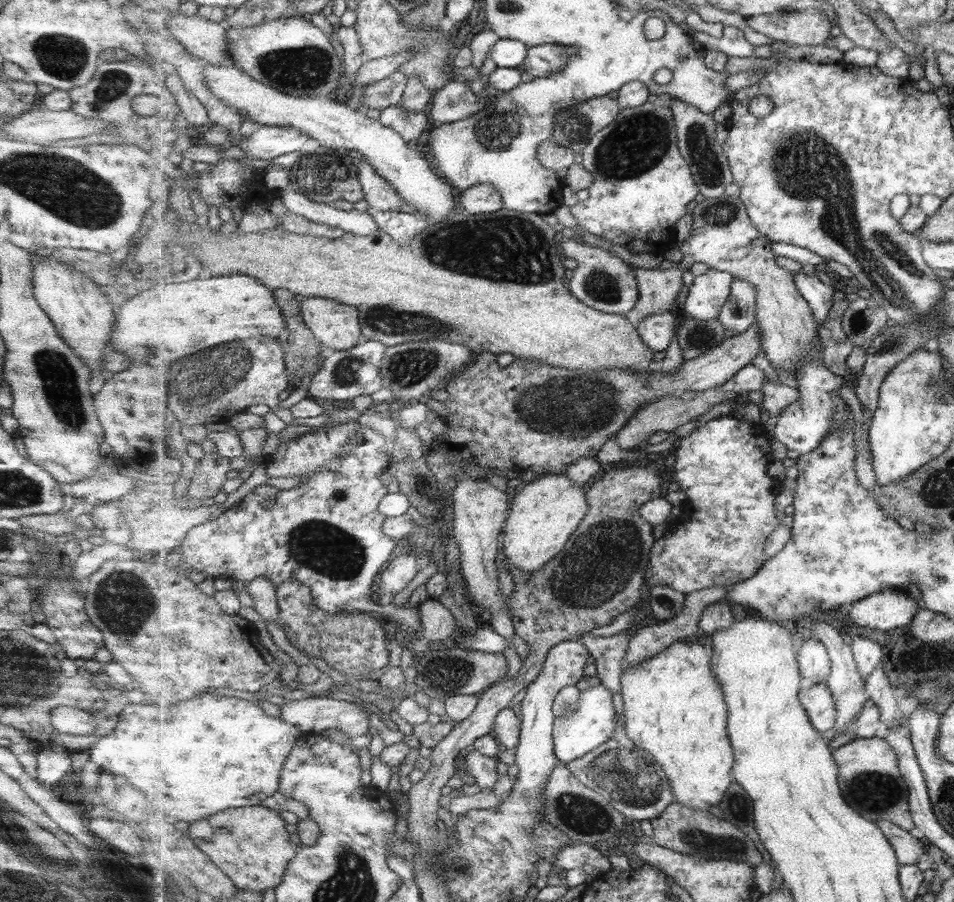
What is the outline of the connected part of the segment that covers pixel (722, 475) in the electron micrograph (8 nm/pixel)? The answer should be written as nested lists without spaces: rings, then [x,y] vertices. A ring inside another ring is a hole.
[[[728,414],[707,421],[699,428],[695,428],[688,437],[683,437],[676,443],[676,446],[672,450],[672,460],[675,471],[674,481],[680,485],[679,490],[684,492],[686,500],[682,506],[683,511],[681,516],[678,518],[674,528],[671,529],[670,533],[666,532],[663,534],[653,545],[652,553],[650,554],[650,571],[648,574],[645,572],[645,585],[651,586],[651,589],[653,589],[655,586],[664,584],[687,595],[692,592],[697,592],[698,590],[711,588],[712,586],[734,586],[736,583],[743,582],[748,578],[753,578],[753,576],[759,572],[760,567],[766,563],[766,552],[764,550],[767,539],[782,523],[781,520],[777,518],[777,508],[773,505],[775,504],[775,498],[777,498],[777,494],[780,490],[779,483],[771,478],[768,472],[769,464],[774,462],[771,456],[771,452],[773,452],[773,448],[771,448],[772,439],[766,429],[759,423],[756,424],[739,420],[731,414]]]

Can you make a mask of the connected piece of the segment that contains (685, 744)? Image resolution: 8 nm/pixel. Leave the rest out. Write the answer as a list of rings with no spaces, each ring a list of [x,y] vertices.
[[[685,638],[671,643],[653,658],[627,667],[621,674],[623,715],[628,735],[638,747],[648,750],[666,770],[676,800],[695,810],[719,806],[732,785],[736,761],[735,749],[728,733],[728,702],[718,678],[713,674],[713,655],[713,646],[709,648],[695,639]]]

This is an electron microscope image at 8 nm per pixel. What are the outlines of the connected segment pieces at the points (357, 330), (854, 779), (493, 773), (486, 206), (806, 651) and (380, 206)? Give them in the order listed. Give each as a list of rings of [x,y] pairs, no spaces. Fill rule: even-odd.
[[[304,297],[301,314],[327,352],[351,350],[363,340],[360,310],[337,300]]]
[[[883,734],[873,738],[854,739],[846,745],[833,751],[837,764],[840,766],[839,782],[844,797],[848,799],[851,806],[876,824],[884,832],[885,837],[892,843],[893,849],[901,865],[917,863],[926,855],[927,843],[917,834],[911,810],[909,810],[909,785],[905,780],[901,769],[898,754],[890,742],[883,738]]]
[[[473,745],[466,748],[466,753],[461,758],[460,768],[475,778],[475,789],[490,791],[499,782],[497,759],[483,754]]]
[[[478,184],[464,190],[459,201],[462,210],[471,214],[497,212],[504,208],[504,198],[497,187],[490,184]]]
[[[819,640],[803,642],[797,650],[800,662],[802,682],[805,688],[811,688],[820,682],[827,682],[832,671],[832,660],[827,647]]]
[[[371,164],[358,168],[358,179],[366,194],[364,200],[369,206],[383,212],[409,209],[409,204],[401,198],[394,185],[383,178]]]

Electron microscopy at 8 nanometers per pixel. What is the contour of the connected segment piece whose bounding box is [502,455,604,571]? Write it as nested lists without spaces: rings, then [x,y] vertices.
[[[596,455],[584,456],[569,466],[566,473],[548,472],[537,476],[514,496],[502,540],[503,553],[509,566],[536,571],[542,569],[565,548],[589,510],[588,496],[583,485],[597,477],[603,468]]]

